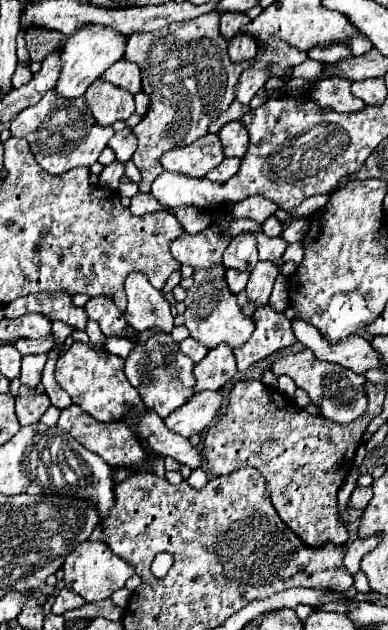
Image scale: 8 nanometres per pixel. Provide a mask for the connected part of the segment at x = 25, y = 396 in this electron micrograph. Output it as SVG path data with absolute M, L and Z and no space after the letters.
M19 387L19 395L17 395L17 417L21 425L31 425L37 423L41 419L41 415L47 411L49 407L49 397L43 393L37 393L29 387Z

